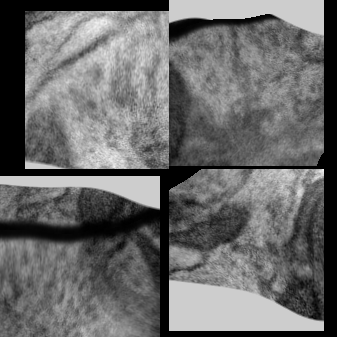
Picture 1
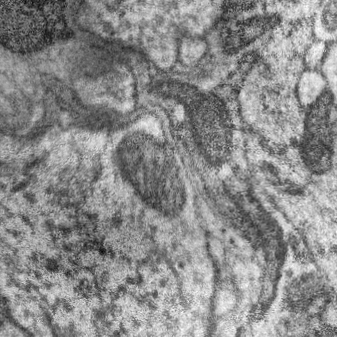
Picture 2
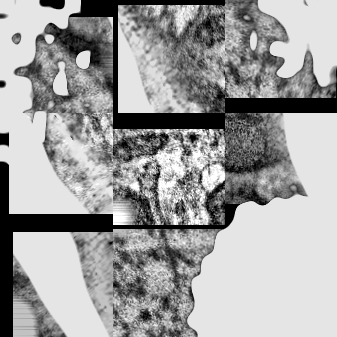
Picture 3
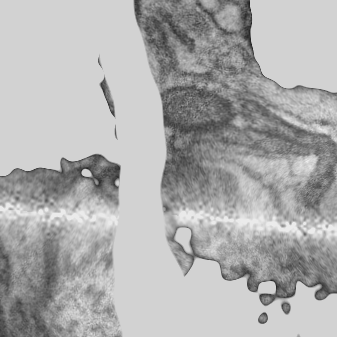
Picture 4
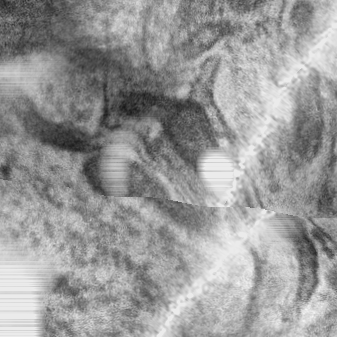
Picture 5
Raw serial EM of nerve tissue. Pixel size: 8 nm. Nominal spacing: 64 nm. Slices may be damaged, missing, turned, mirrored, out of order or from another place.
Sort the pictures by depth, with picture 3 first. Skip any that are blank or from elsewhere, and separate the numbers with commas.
3, 5, 2, 1, 4

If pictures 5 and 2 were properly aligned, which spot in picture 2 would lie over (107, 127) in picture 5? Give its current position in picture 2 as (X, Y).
(138, 103)

